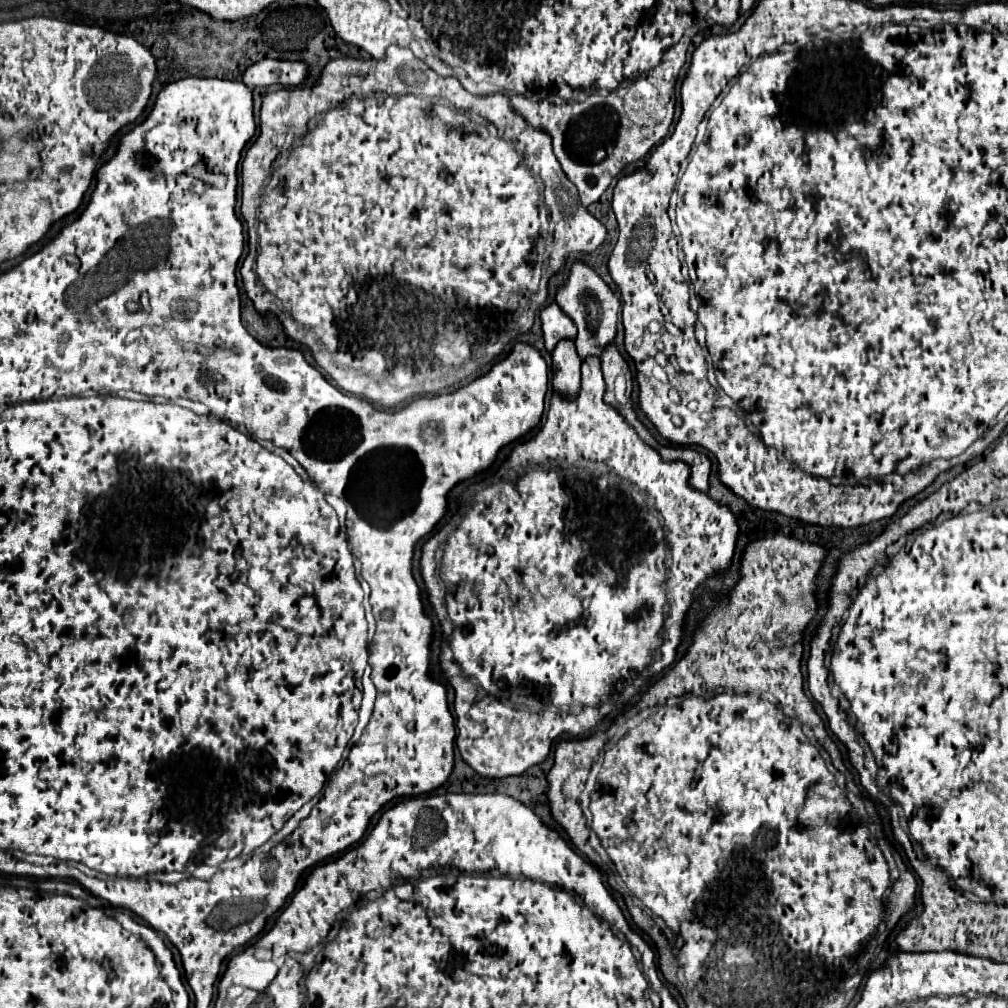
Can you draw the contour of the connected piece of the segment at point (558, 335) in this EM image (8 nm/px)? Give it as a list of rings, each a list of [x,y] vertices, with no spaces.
[[[550,302],[546,308],[542,308],[540,320],[548,352],[552,352],[556,342],[562,338],[576,338],[576,324],[560,310],[560,306],[556,306],[556,302]]]

